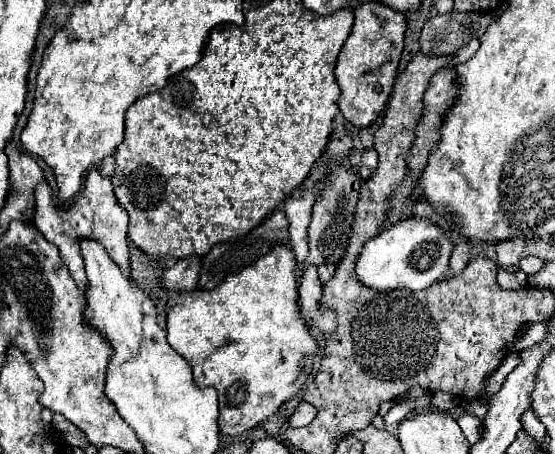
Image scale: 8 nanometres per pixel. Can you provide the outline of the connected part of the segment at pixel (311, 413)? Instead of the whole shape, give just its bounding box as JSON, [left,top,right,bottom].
[288,401,316,427]

